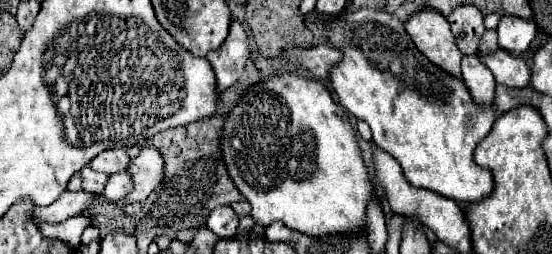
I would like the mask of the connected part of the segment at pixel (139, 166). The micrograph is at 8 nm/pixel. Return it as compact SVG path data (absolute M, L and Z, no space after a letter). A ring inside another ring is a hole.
M143 146L139 156L133 158L127 168L127 172L131 174L131 178L135 182L135 188L123 202L119 202L119 206L143 202L161 184L163 170L165 170L163 164L165 164L165 160L157 148Z

